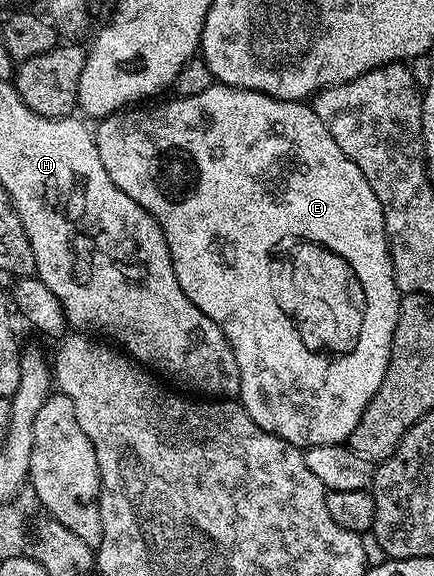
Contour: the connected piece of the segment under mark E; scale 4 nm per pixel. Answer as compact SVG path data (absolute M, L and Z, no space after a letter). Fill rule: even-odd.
M215 82L213 87L204 89L204 93L196 93L196 97L174 97L171 103L146 106L150 105L134 105L101 120L94 131L96 149L100 149L100 161L104 161L108 177L112 177L114 184L128 193L128 197L139 203L160 225L168 241L176 281L180 281L180 289L188 293L188 301L192 301L200 313L216 321L232 345L240 369L242 406L260 429L271 431L293 447L305 449L316 445L345 444L352 429L360 425L360 417L376 389L380 389L380 381L384 381L398 320L400 292L394 280L390 245L386 241L384 213L380 201L376 201L376 193L372 193L372 185L368 185L364 173L356 169L344 149L336 145L332 133L328 133L328 125L316 117L309 102L277 99L259 91L225 87Z

